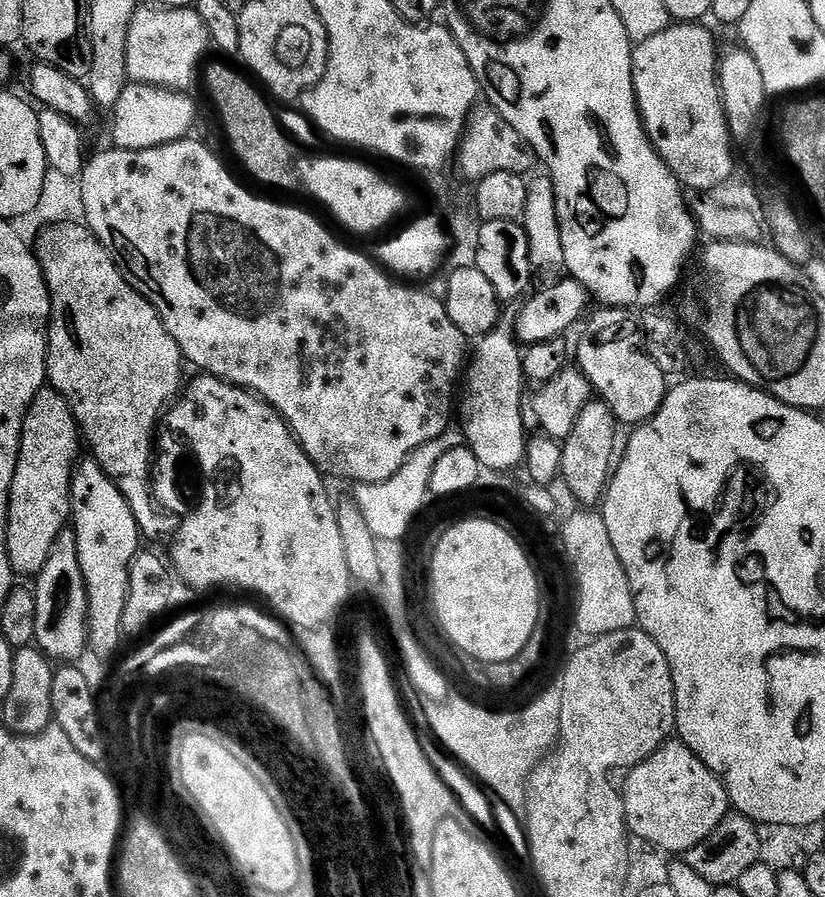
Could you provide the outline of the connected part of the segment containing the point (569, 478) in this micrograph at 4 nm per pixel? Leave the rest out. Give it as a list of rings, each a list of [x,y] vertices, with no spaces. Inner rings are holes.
[[[589,400],[582,414],[578,414],[578,422],[574,422],[574,430],[570,430],[570,434],[562,442],[562,484],[568,487],[569,494],[580,503],[577,505],[596,506],[603,501],[614,468],[614,457],[617,455],[614,446],[617,435],[616,415],[604,405],[603,400]]]

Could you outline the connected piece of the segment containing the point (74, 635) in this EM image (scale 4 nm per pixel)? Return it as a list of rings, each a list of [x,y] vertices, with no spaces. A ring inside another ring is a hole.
[[[66,530],[58,534],[50,550],[46,566],[42,566],[34,580],[36,605],[34,606],[35,647],[53,662],[76,662],[88,642],[88,595],[82,578],[82,566],[78,562],[76,533]]]

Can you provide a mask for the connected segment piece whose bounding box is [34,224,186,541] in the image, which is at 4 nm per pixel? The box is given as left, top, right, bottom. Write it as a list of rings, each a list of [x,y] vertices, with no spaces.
[[[58,224],[48,227],[41,231],[35,242],[34,251],[40,262],[40,268],[44,272],[44,280],[48,283],[48,292],[52,295],[52,319],[48,322],[47,383],[55,388],[56,393],[70,406],[76,419],[76,426],[80,429],[83,443],[86,445],[87,451],[88,448],[92,451],[89,452],[91,459],[96,460],[98,466],[102,466],[102,470],[111,478],[114,486],[118,486],[118,490],[122,490],[122,498],[126,498],[126,502],[130,502],[130,510],[138,522],[141,537],[145,541],[164,540],[167,536],[168,539],[175,537],[178,531],[177,517],[158,507],[152,495],[151,475],[154,463],[154,437],[157,435],[162,413],[179,397],[186,384],[186,379],[184,380],[186,361],[183,354],[180,353],[178,342],[174,342],[174,338],[168,333],[164,323],[160,321],[160,315],[154,310],[154,306],[150,306],[150,302],[146,302],[146,298],[142,294],[138,294],[138,290],[134,290],[134,286],[130,286],[130,282],[126,282],[126,278],[118,270],[114,258],[110,258],[106,246],[102,246],[100,239],[87,226]]]

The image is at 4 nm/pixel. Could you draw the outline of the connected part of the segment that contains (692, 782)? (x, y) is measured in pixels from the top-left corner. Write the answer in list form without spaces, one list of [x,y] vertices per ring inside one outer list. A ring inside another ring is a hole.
[[[669,742],[628,773],[623,785],[624,818],[632,836],[652,843],[661,853],[689,852],[729,815],[724,783],[684,744]]]

